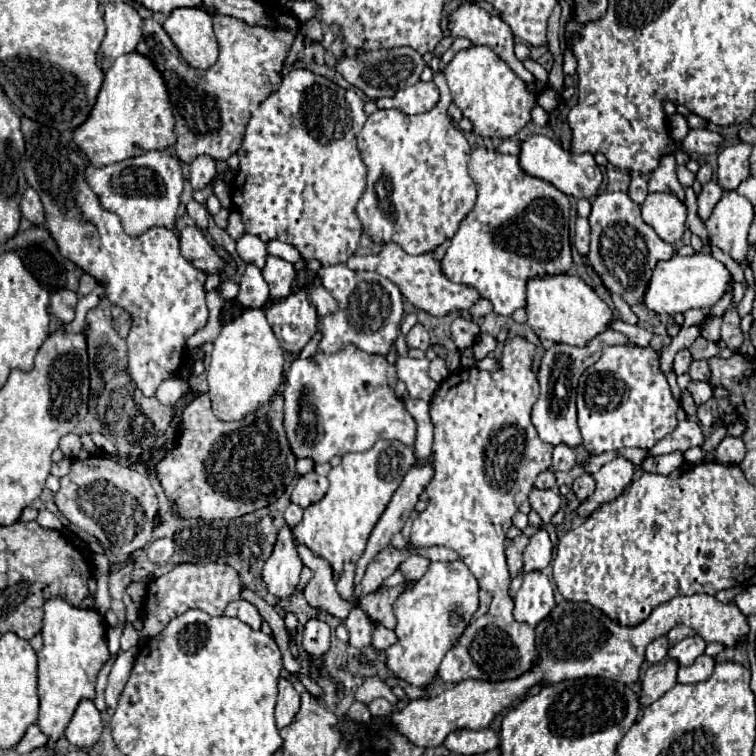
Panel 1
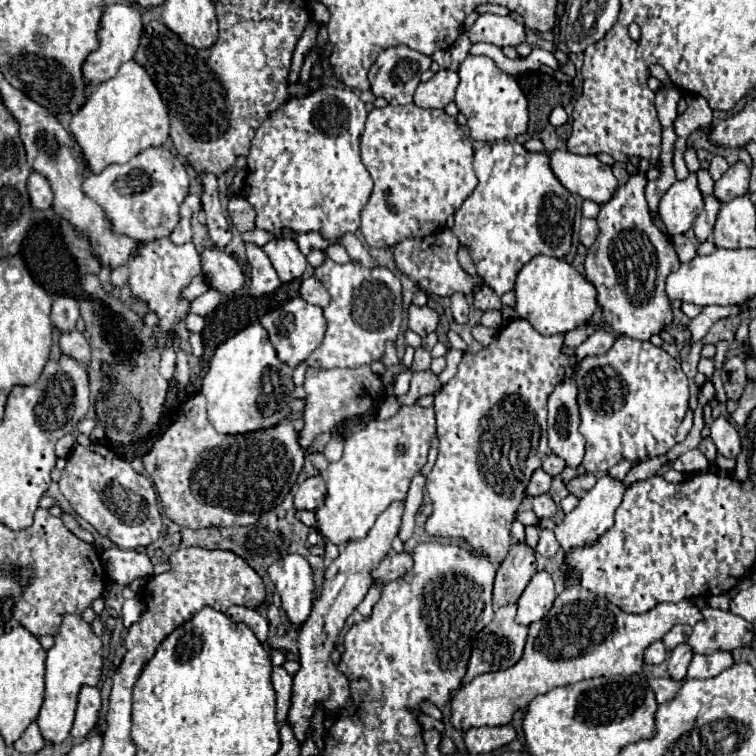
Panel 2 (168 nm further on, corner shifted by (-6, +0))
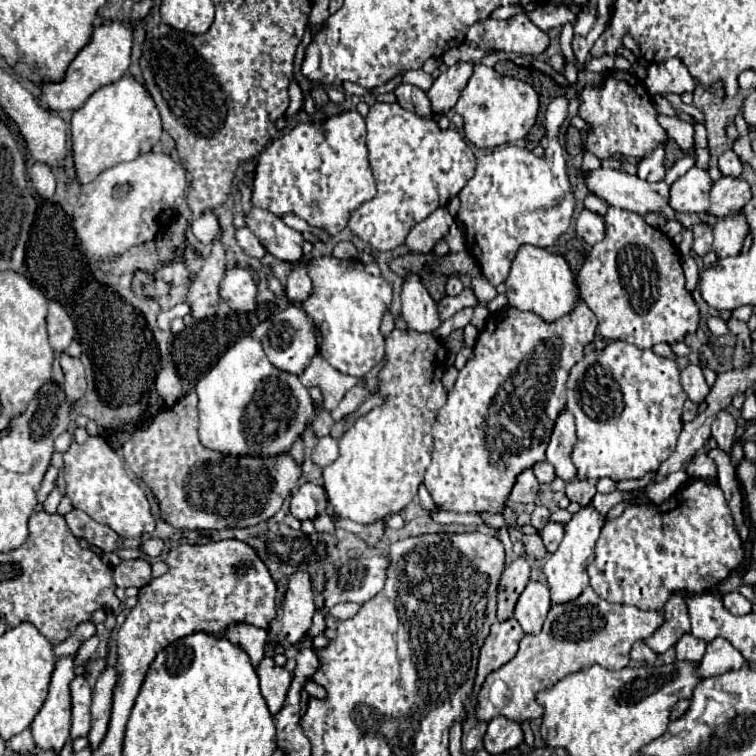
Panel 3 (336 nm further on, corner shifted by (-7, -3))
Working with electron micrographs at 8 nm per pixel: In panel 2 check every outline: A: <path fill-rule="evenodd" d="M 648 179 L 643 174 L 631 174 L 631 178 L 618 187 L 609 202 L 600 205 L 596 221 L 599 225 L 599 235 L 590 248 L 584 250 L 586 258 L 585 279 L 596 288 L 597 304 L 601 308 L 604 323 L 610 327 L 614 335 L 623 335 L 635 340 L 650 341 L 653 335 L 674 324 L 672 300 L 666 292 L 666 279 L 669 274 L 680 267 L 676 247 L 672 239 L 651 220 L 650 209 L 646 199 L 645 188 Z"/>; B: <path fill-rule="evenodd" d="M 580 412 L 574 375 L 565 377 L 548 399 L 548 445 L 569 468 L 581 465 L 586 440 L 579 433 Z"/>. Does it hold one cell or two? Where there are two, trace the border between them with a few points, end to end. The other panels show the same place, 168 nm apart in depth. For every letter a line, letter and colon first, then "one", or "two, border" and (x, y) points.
A: one
B: one

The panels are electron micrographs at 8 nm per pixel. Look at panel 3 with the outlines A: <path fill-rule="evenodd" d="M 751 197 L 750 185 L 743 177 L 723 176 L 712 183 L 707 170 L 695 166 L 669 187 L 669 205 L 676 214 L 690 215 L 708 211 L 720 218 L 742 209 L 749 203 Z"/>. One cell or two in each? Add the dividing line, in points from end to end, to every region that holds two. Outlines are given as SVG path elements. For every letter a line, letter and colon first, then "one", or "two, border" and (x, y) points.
A: two, border (713, 183), (708, 193), (709, 211)

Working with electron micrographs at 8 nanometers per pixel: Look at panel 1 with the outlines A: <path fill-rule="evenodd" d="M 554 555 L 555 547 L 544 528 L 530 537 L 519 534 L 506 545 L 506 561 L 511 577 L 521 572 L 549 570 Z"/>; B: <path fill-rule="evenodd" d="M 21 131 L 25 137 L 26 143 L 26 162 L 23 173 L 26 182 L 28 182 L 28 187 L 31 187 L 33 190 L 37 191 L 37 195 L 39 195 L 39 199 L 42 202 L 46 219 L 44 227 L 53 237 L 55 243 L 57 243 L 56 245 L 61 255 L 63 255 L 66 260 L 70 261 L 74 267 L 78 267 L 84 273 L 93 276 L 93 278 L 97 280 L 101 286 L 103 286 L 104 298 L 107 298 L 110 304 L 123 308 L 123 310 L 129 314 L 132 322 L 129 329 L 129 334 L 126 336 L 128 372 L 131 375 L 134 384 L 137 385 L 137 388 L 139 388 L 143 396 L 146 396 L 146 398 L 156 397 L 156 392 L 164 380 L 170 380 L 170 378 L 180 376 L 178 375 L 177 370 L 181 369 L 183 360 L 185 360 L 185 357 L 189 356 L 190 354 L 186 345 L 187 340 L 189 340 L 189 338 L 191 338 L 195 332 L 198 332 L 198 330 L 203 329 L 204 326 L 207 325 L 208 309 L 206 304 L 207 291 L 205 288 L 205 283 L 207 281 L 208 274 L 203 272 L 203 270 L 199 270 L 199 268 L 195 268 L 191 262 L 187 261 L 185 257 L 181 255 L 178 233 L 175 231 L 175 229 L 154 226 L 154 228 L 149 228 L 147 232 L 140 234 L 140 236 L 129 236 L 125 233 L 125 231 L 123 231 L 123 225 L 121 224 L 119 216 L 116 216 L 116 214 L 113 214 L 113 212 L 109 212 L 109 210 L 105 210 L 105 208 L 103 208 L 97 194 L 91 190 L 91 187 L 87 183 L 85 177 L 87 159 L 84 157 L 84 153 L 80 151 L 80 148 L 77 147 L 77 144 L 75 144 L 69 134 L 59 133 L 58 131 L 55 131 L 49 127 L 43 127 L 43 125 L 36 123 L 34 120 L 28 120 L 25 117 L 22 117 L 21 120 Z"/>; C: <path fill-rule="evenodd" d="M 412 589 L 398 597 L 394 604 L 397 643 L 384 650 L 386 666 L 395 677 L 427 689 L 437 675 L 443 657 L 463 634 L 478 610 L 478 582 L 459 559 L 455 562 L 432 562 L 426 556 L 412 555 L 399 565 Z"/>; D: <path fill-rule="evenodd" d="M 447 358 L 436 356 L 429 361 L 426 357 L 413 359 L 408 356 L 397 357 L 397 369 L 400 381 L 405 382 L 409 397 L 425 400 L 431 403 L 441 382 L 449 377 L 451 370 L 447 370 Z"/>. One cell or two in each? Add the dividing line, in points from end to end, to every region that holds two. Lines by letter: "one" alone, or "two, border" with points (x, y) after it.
A: two, border (530, 537), (521, 554), (522, 571)
B: one
C: two, border (432, 562), (421, 577), (409, 582)
D: two, border (430, 361), (428, 375), (439, 385)

